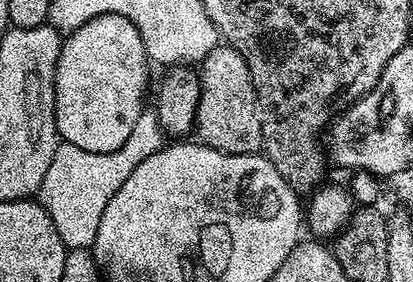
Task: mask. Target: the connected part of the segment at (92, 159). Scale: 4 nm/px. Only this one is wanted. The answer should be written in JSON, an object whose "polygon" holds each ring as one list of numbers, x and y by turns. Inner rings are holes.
{"polygon":[[152,108,144,109,138,116,138,124,134,124,130,140,109,154,86,152,82,148,74,148,74,144,61,141,38,191,38,201,54,220,54,228,58,228,60,239,76,248,91,247,98,236,102,212,106,212,106,204,110,204,110,196,114,196,114,192,126,184,130,172,134,172,134,168,138,168,146,156,154,156,154,152,164,149,165,145,164,129]]}

